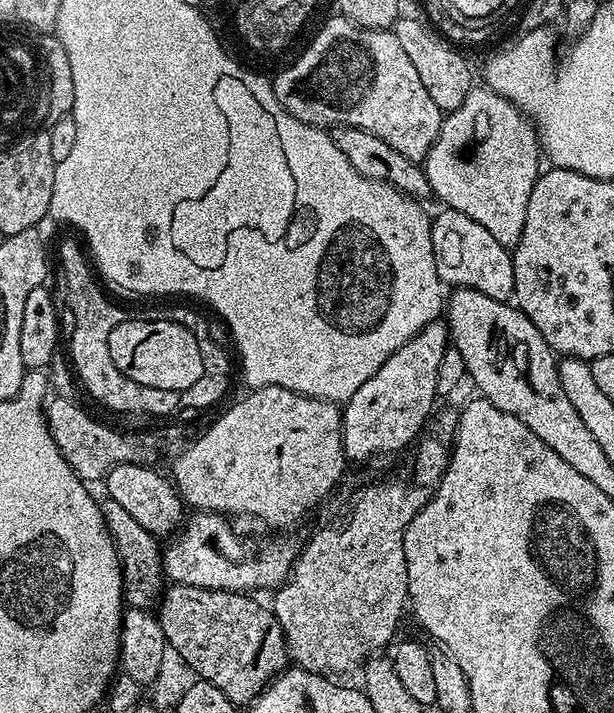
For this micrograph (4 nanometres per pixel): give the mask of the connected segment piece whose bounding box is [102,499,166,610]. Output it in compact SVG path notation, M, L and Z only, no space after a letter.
M105 499L102 504L102 511L108 533L112 535L112 541L120 559L125 605L128 608L155 609L166 587L164 553L161 541L152 536L150 530L145 530L123 506L118 506L118 502Z

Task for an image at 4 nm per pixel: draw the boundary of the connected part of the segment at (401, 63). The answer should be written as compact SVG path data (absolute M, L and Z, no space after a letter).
M333 16L333 20L326 21L317 30L308 49L289 68L274 76L272 89L278 102L294 118L317 130L335 130L341 126L361 128L382 138L386 146L394 146L405 158L422 162L438 138L442 113L434 106L430 94L426 94L426 86L422 86L418 70L414 70L410 58L402 51L395 31L360 28L344 16Z

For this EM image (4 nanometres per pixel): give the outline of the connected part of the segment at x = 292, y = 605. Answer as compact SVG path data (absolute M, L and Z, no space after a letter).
M384 480L362 489L341 524L318 529L309 538L308 545L299 549L291 574L275 589L276 601L270 604L284 631L289 657L299 667L323 674L348 672L351 668L359 669L369 657L393 643L392 635L409 603L404 535L410 522L414 522L414 514L426 506L430 495L423 483L411 483Z

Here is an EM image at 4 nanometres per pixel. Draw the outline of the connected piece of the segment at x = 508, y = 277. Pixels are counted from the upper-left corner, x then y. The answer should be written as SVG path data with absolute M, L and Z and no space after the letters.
M444 208L432 216L434 266L440 283L455 288L469 288L489 298L511 301L514 296L514 266L509 249L496 241L484 227L453 208Z

